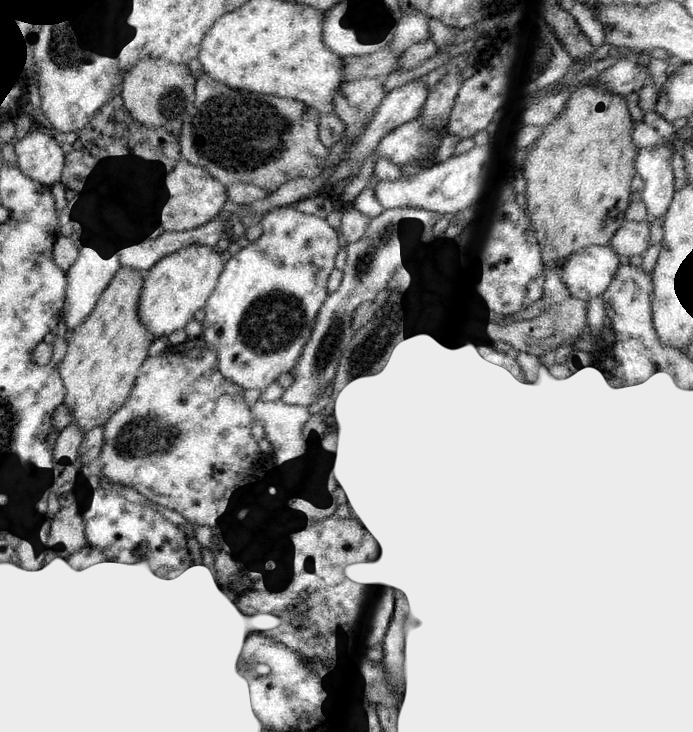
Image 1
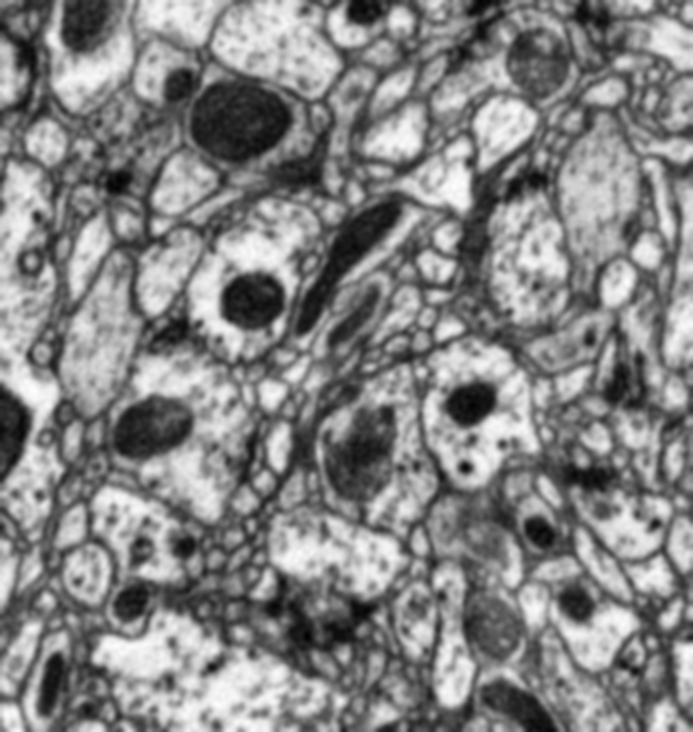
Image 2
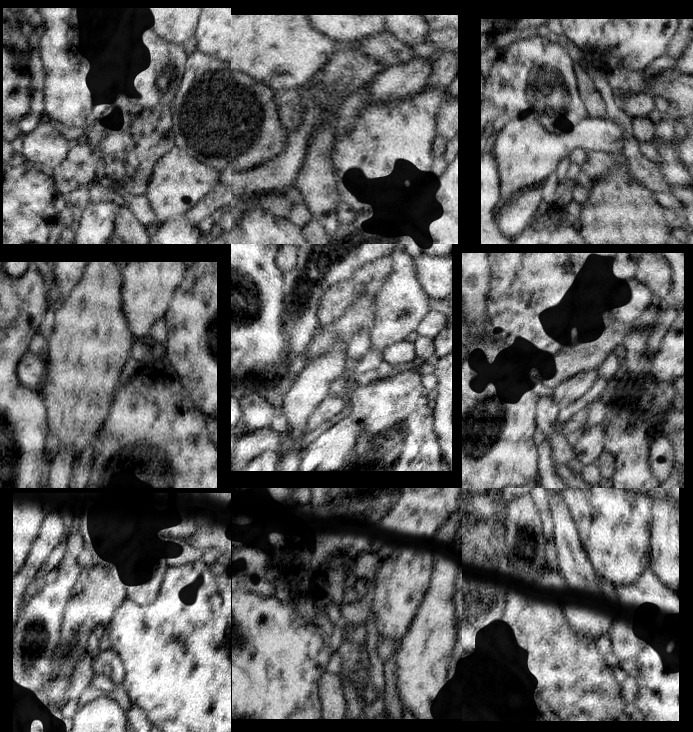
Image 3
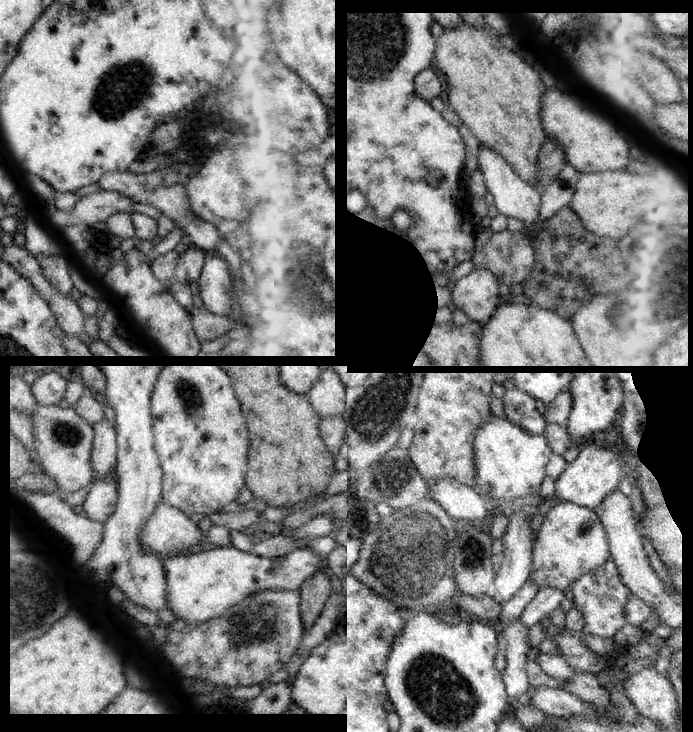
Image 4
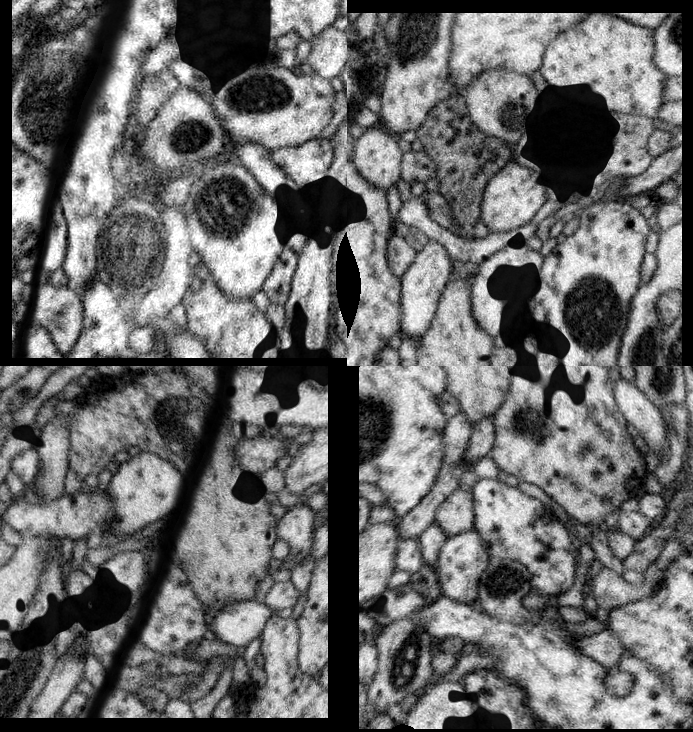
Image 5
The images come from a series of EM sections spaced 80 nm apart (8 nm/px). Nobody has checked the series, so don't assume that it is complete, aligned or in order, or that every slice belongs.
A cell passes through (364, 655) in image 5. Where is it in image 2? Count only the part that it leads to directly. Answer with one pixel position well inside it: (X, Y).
(10, 714)

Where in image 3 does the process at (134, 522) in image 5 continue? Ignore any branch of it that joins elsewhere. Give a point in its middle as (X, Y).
(521, 153)

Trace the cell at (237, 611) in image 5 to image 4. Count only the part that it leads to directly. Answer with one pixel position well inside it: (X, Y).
(300, 372)

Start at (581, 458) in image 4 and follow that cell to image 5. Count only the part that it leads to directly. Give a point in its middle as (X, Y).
(308, 165)

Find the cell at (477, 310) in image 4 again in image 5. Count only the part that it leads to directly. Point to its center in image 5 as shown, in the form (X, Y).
(376, 155)

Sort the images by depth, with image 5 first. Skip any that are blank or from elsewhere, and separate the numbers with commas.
5, 1, 2, 3, 4

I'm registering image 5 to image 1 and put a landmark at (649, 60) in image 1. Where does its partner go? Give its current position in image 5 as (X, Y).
(268, 438)

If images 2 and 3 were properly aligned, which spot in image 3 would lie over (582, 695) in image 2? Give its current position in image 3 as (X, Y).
(577, 672)

